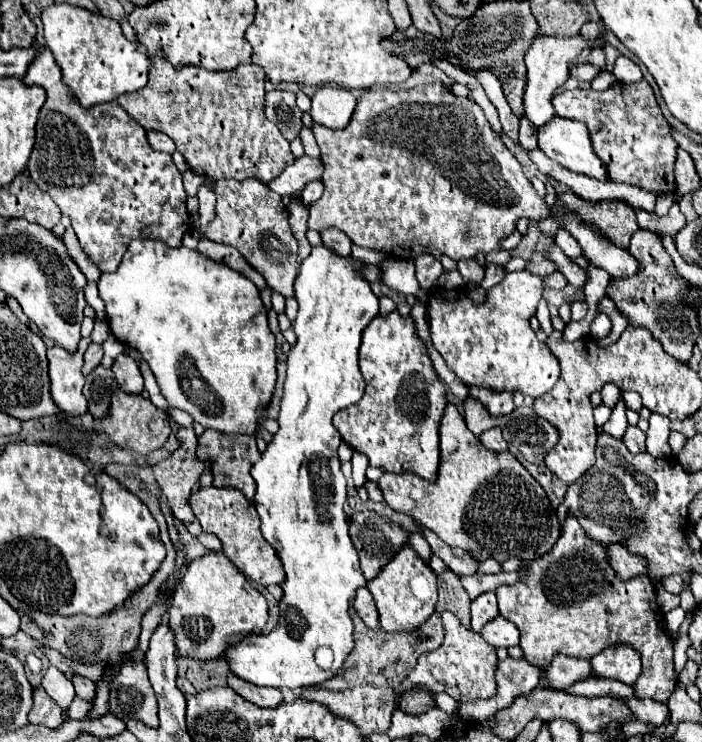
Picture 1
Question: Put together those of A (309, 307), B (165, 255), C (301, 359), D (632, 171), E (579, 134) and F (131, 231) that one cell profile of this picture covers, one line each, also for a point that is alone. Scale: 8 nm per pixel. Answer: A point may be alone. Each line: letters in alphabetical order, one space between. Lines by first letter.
A C
B
D
E
F

